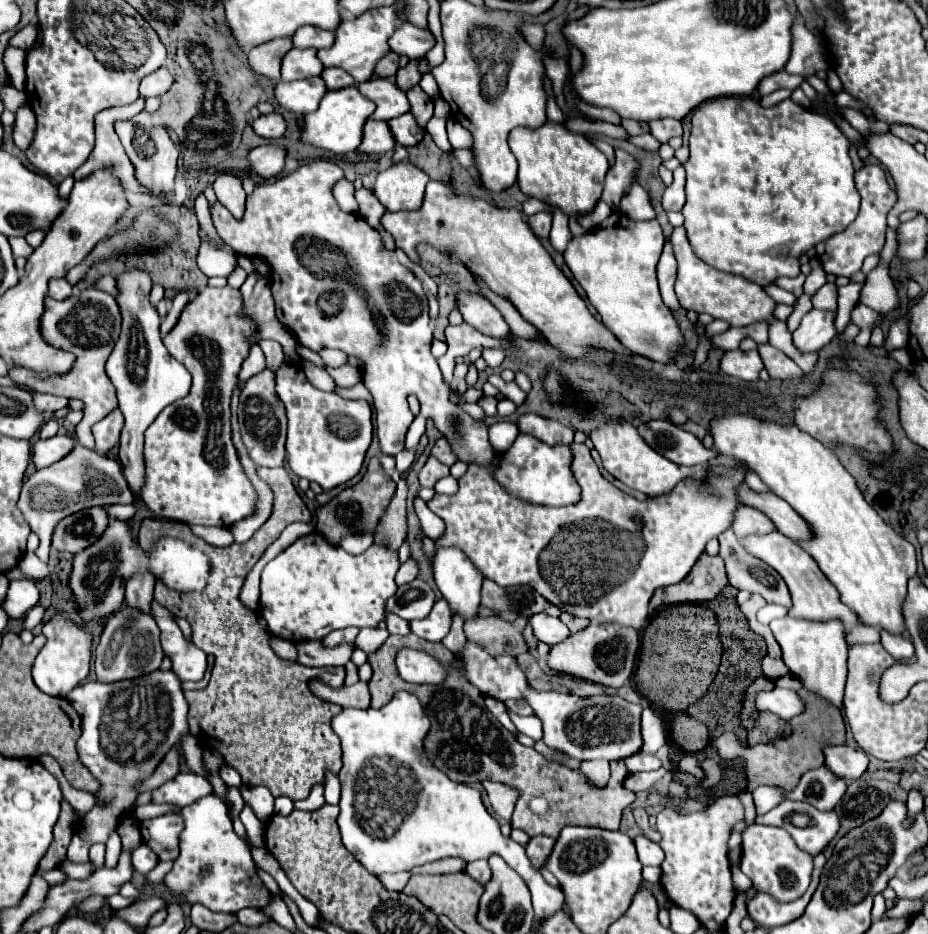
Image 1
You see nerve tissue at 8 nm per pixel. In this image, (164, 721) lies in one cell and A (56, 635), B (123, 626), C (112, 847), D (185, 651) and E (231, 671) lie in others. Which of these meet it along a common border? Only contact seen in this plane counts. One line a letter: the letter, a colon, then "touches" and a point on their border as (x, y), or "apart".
A: touches (72, 688)
B: touches (126, 679)
C: touches (109, 835)
D: touches (175, 675)
E: touches (187, 711)

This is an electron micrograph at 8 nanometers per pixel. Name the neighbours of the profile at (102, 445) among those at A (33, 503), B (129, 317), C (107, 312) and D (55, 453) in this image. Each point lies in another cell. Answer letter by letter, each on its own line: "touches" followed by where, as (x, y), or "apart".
A: touches (99, 452)
B: touches (123, 425)
C: touches (96, 422)
D: apart

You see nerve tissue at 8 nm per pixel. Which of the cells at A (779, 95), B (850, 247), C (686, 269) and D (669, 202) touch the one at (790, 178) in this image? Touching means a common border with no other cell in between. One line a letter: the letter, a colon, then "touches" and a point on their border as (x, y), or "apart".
A: touches (772, 104)
B: touches (854, 218)
C: touches (716, 268)
D: touches (684, 188)

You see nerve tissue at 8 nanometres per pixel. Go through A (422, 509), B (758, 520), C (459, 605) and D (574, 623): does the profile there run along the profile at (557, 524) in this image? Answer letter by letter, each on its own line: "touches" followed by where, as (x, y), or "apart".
A: touches (437, 516)
B: touches (732, 516)
C: touches (465, 556)
D: touches (576, 616)

